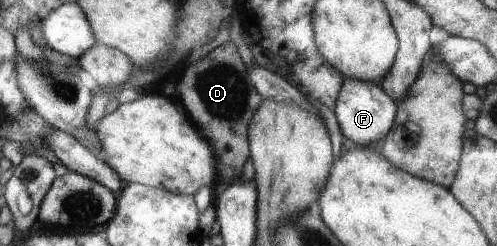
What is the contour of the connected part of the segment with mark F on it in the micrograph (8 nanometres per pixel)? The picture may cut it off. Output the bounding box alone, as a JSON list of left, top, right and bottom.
[336,78,398,147]

